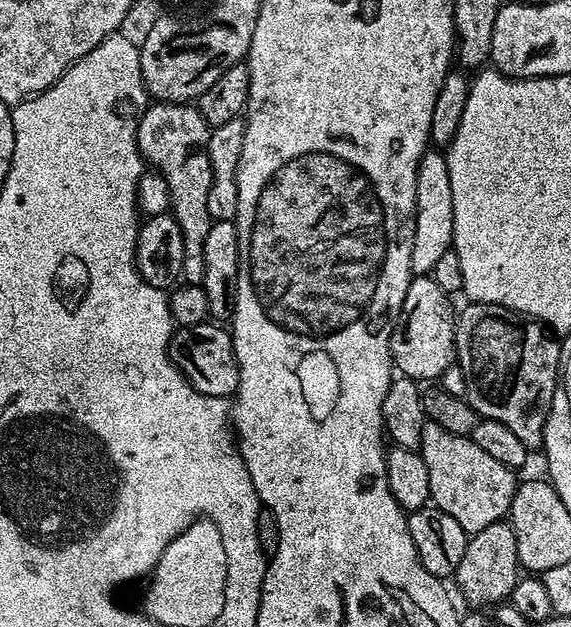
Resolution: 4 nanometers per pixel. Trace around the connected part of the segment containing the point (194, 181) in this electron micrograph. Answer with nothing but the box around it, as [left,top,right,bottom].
[137,101,212,283]

